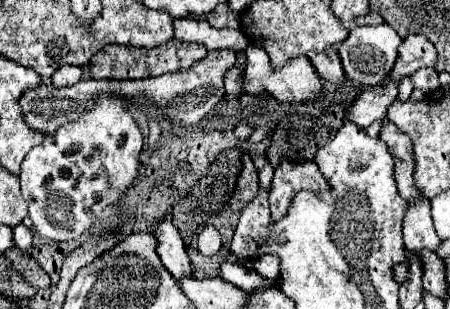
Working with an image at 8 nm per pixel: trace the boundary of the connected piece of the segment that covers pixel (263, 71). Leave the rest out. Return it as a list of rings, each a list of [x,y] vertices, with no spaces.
[[[250,44],[246,50],[246,74],[244,74],[244,88],[248,92],[272,92],[272,96],[278,102],[314,102],[316,98],[324,96],[322,78],[316,76],[316,68],[312,68],[312,62],[306,60],[306,56],[294,58],[284,68],[272,70],[268,54],[264,54],[262,48]]]

